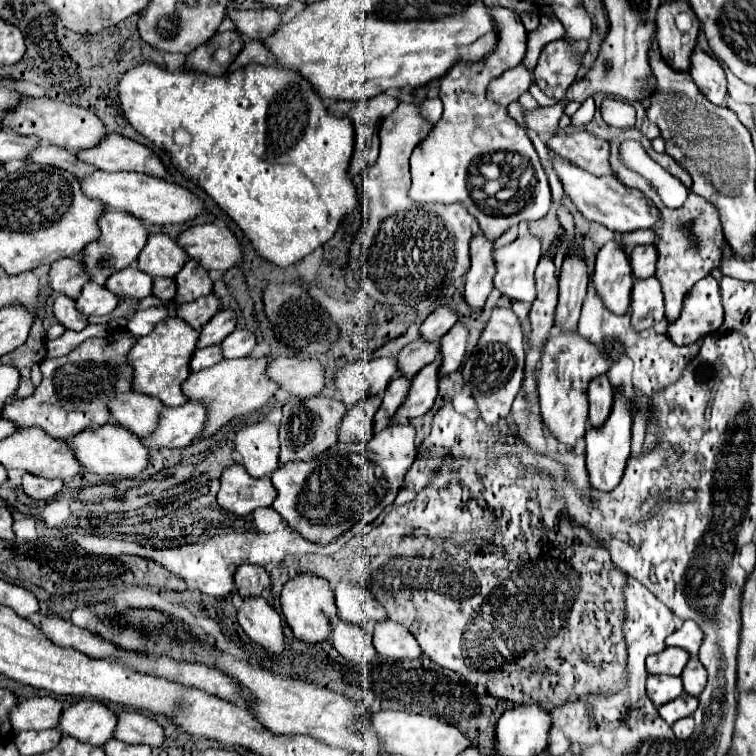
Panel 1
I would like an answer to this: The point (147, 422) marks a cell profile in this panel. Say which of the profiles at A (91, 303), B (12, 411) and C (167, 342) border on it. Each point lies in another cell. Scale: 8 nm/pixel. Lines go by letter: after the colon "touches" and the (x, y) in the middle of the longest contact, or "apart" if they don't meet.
A: apart
B: touches (110, 399)
C: touches (149, 395)

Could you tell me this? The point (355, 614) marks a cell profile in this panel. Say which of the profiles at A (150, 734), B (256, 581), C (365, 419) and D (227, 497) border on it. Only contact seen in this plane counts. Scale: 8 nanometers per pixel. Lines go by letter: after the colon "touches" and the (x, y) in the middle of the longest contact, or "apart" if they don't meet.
A: apart
B: apart
C: apart
D: apart

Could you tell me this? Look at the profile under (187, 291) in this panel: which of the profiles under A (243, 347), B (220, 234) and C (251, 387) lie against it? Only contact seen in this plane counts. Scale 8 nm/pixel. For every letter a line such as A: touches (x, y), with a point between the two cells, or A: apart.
A: apart
B: touches (198, 263)
C: apart

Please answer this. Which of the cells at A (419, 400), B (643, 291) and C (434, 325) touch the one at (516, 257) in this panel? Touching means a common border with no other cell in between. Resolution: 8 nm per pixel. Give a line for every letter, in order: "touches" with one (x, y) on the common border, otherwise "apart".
A: apart
B: apart
C: apart

